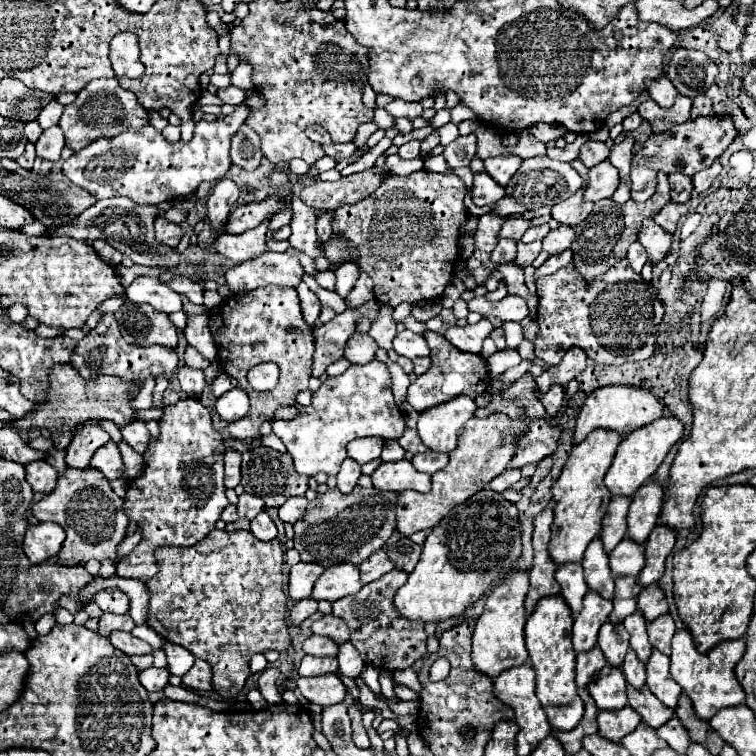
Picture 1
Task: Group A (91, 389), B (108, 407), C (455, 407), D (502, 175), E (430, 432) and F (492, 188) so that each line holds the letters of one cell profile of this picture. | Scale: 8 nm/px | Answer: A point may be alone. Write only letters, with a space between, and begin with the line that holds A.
A B
C E
D
F

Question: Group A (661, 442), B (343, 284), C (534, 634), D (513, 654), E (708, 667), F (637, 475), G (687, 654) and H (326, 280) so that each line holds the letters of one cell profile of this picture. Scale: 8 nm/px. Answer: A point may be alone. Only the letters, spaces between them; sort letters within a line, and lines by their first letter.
A F
B
C
D
E G
H

